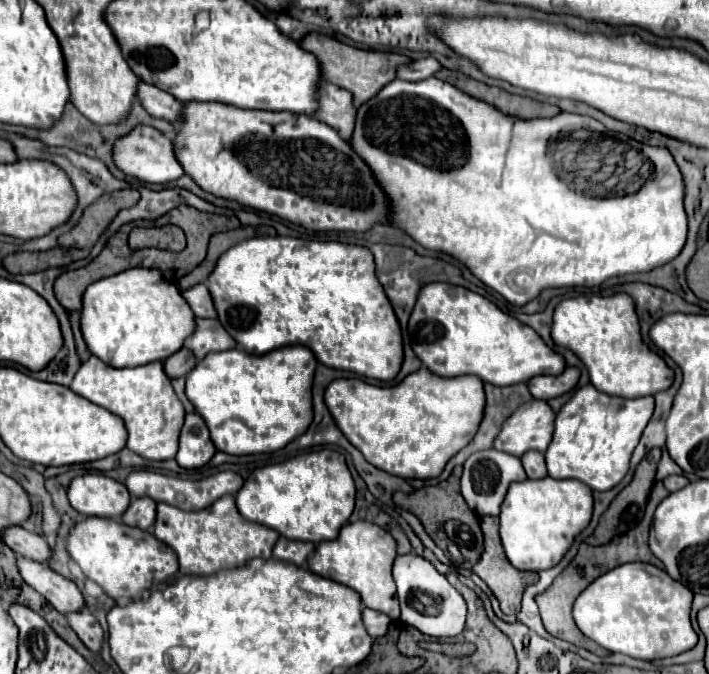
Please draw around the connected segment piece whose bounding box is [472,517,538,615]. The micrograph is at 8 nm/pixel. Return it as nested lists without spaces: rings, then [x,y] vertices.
[[[482,517],[482,533],[484,533],[484,553],[482,553],[482,559],[476,563],[476,567],[472,567],[472,571],[482,579],[486,581],[486,585],[494,591],[496,599],[500,601],[500,609],[506,613],[506,615],[516,615],[520,611],[520,601],[522,601],[522,593],[524,589],[534,583],[538,579],[536,573],[524,573],[520,569],[516,569],[504,549],[502,549],[502,541],[500,541],[500,533],[498,533],[498,517]]]

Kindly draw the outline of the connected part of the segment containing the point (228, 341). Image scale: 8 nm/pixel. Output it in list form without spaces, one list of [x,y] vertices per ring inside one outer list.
[[[196,319],[196,331],[186,339],[184,347],[190,347],[190,351],[194,351],[196,359],[200,361],[208,353],[234,349],[236,341],[226,333],[218,319]]]

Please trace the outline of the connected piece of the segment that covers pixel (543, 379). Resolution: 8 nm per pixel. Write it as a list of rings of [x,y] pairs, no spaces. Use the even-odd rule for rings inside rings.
[[[566,367],[566,371],[558,377],[552,377],[552,375],[540,375],[540,377],[534,377],[528,381],[528,387],[530,387],[530,393],[536,397],[536,399],[554,399],[554,397],[560,397],[564,393],[568,393],[570,389],[576,387],[580,379],[580,369],[576,367]]]

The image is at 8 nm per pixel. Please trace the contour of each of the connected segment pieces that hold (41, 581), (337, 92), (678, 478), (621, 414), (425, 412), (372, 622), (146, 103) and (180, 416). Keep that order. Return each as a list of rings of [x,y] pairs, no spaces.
[[[18,557],[18,567],[26,583],[30,583],[40,595],[44,595],[62,615],[86,609],[86,601],[74,581],[58,575],[48,565],[24,557]]]
[[[322,83],[316,91],[316,97],[318,97],[316,119],[334,127],[342,139],[350,141],[356,117],[352,95],[346,89],[334,87],[332,83]]]
[[[670,475],[670,477],[666,477],[664,479],[664,487],[672,493],[672,491],[678,491],[678,489],[682,489],[682,487],[686,487],[688,485],[688,479],[684,477],[684,475]]]
[[[592,385],[580,387],[560,409],[552,443],[548,445],[546,465],[554,479],[580,479],[594,491],[616,487],[628,473],[632,451],[654,413],[654,397],[622,399],[610,397]]]
[[[420,367],[392,387],[370,385],[356,377],[336,379],[328,385],[324,401],[344,437],[368,463],[404,479],[432,479],[476,435],[486,395],[480,377],[438,377]]]
[[[364,609],[362,617],[364,617],[364,627],[366,627],[366,631],[370,633],[372,639],[386,635],[388,625],[392,623],[392,619],[386,613],[380,613],[380,611],[374,611],[374,609]]]
[[[140,81],[140,83],[138,83],[136,97],[138,97],[138,101],[142,103],[142,107],[144,107],[152,117],[166,119],[166,121],[170,121],[170,123],[174,123],[174,125],[180,123],[182,103],[178,103],[172,95],[166,95],[166,91],[158,91],[158,87]]]
[[[96,355],[82,363],[70,389],[84,399],[108,409],[114,415],[120,415],[128,429],[128,449],[142,455],[144,459],[164,461],[174,459],[178,451],[178,437],[184,425],[184,407],[176,397],[170,379],[164,373],[162,361],[152,361],[140,367],[114,369]]]

